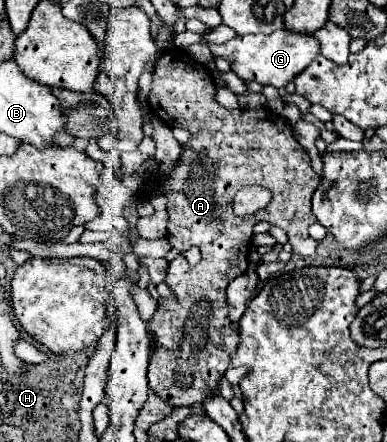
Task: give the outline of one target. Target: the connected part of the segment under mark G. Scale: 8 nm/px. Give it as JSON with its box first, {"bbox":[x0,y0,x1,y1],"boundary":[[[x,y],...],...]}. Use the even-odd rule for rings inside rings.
{"bbox":[209,30,319,88],"boundary":[[[277,30],[275,34],[249,34],[235,36],[225,44],[209,44],[213,56],[221,56],[231,64],[231,70],[243,80],[255,80],[259,84],[271,84],[275,88],[285,88],[299,72],[303,72],[319,56],[319,40],[313,34],[299,34],[291,30]]]}

